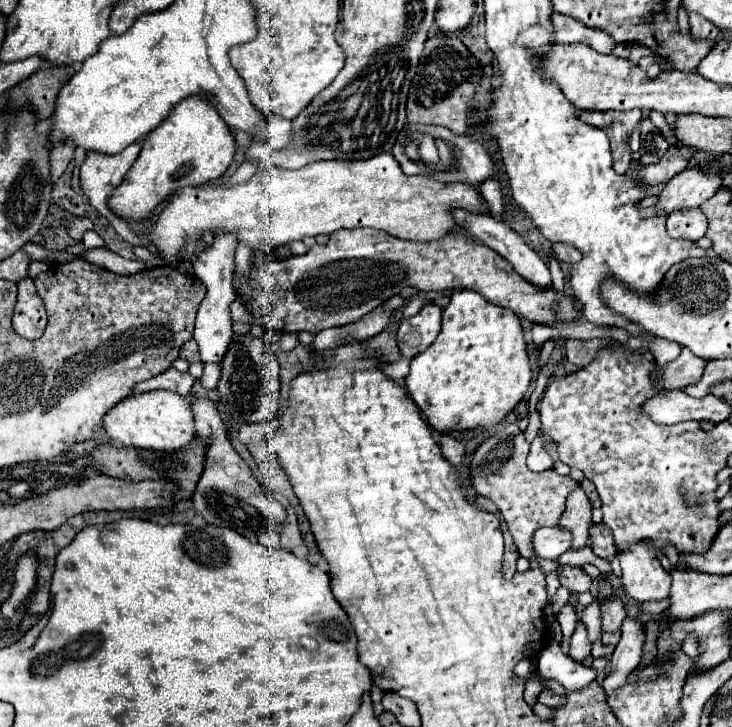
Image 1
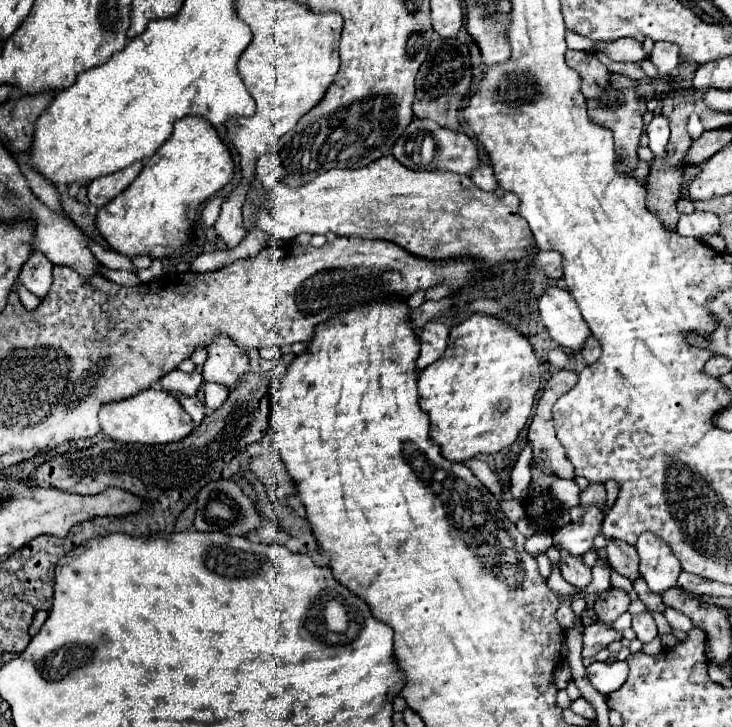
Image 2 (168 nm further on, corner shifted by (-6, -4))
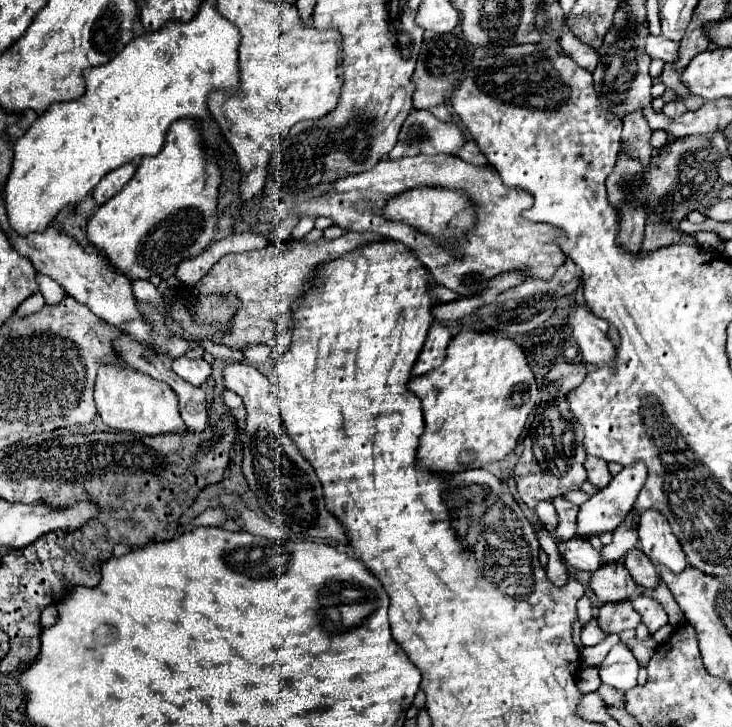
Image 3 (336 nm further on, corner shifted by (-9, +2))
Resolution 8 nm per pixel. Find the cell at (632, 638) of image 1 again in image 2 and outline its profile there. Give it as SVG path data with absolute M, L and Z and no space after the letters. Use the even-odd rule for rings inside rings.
M650 612L632 616L632 630L636 632L640 642L652 642L658 636L658 628L656 628L656 622L650 616Z

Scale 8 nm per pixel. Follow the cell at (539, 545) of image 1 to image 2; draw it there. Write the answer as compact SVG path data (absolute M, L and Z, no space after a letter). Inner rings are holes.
M588 506L578 522L570 522L554 532L554 546L558 550L568 550L574 556L582 556L592 548L592 540L598 536L604 516L604 508Z

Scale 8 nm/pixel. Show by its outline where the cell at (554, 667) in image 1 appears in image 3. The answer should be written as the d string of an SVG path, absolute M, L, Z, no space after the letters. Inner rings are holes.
M617 644L609 650L605 660L599 666L599 678L603 684L609 684L621 692L637 684L639 662L625 644Z

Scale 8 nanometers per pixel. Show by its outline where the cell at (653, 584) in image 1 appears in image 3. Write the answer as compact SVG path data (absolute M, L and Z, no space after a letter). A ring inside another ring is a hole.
M647 510L639 522L639 544L643 554L655 566L667 566L671 572L679 574L685 570L685 554L677 538L673 536L669 522L661 512Z

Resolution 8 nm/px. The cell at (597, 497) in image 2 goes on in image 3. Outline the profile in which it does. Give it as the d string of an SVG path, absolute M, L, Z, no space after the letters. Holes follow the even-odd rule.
M589 456L585 460L585 470L587 470L587 480L595 486L595 488L603 488L609 484L609 480L613 478L607 470L607 462L603 462L601 458L593 458Z

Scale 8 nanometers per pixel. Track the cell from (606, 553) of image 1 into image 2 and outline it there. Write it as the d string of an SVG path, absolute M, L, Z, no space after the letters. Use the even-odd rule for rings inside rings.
M608 540L606 544L606 558L610 562L610 566L626 576L628 580L636 580L640 578L640 570L638 570L638 554L636 554L636 548L626 544L626 542L620 542L620 540Z

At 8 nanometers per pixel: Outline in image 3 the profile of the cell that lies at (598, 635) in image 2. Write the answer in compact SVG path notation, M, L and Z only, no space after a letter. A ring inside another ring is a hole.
M627 602L621 604L603 604L599 608L599 626L605 634L619 634L623 630L635 630L641 622L641 616Z

